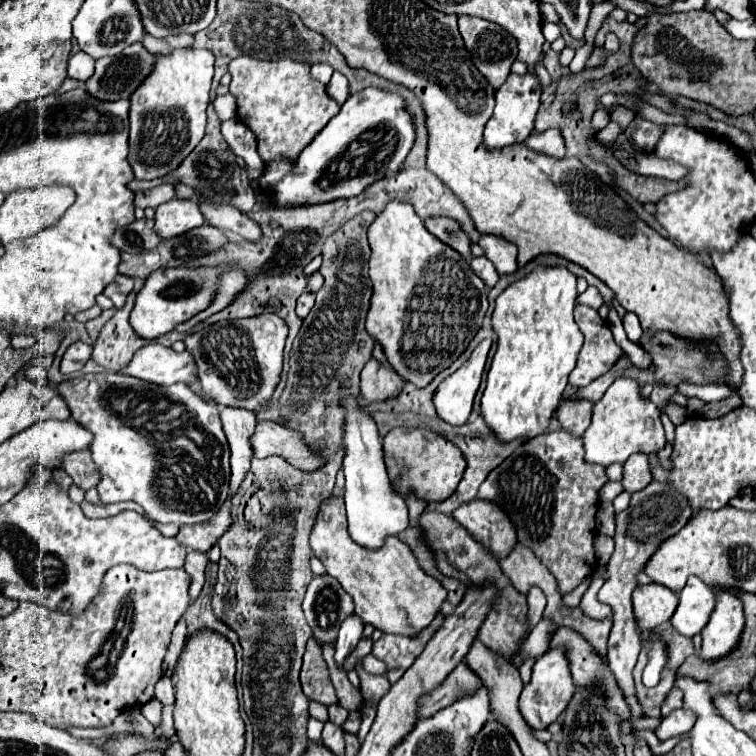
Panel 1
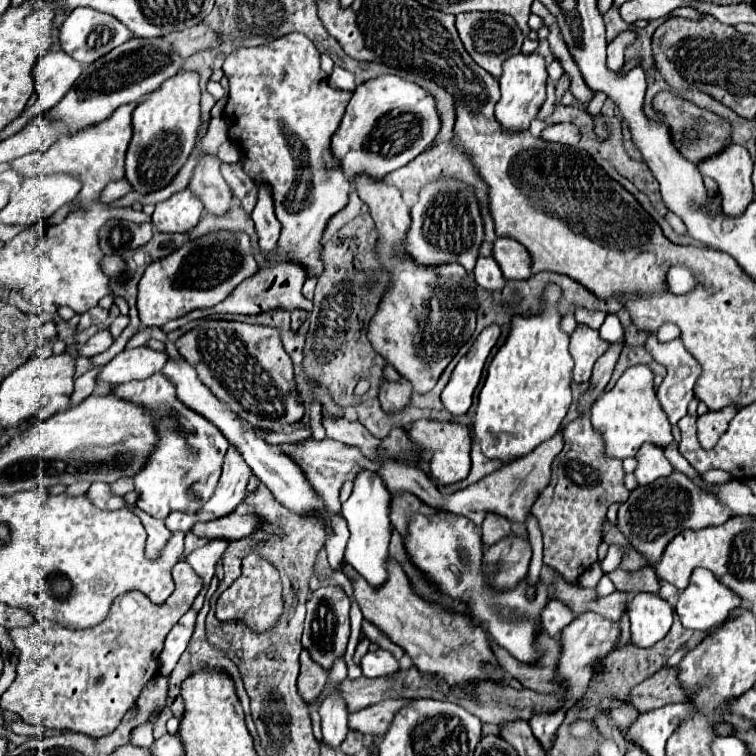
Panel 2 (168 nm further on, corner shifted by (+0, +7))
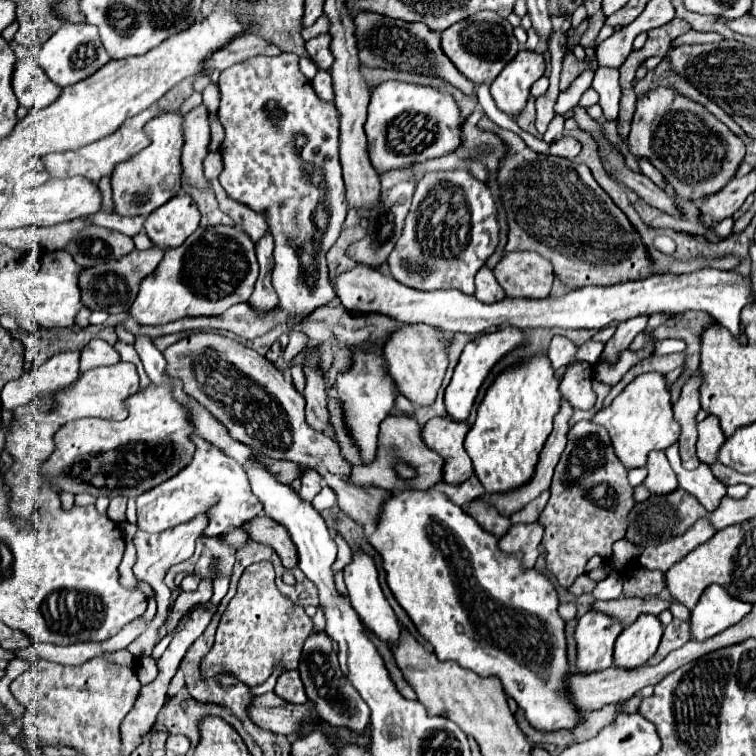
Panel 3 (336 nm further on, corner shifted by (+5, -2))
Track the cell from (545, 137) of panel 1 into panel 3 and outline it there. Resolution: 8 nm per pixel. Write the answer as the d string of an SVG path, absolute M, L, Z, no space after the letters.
M563 137L555 143L551 143L551 155L555 157L565 157L565 159L575 159L581 151L581 143L573 137Z

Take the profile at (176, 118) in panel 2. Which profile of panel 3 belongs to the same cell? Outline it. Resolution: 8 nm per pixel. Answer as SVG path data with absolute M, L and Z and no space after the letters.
M163 111L157 119L145 125L151 145L135 157L119 163L111 175L113 185L113 213L123 217L147 217L157 207L167 203L181 191L181 147L183 147L183 115Z

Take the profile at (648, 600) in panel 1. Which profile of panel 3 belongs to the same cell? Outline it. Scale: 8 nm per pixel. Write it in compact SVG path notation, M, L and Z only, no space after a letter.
M641 615L617 637L613 665L621 669L637 669L645 665L655 655L661 635L663 625L659 619L653 615Z

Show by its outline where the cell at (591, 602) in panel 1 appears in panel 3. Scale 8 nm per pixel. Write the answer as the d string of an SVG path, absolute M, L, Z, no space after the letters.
M611 573L605 581L597 583L593 589L595 599L617 599L621 595L621 577L617 573Z

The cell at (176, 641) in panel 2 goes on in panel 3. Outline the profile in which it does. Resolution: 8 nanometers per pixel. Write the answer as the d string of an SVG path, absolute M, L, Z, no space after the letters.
M223 575L223 577L215 579L215 583L213 583L213 597L211 597L209 603L219 603L227 595L227 591L229 591L229 579L231 579L231 575Z

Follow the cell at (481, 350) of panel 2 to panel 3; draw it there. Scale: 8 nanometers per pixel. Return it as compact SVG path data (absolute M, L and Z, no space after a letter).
M503 327L495 333L483 333L479 335L475 341L467 343L461 357L459 357L459 363L455 367L455 373L453 373L453 379L451 383L447 385L445 389L445 407L447 407L447 413L451 415L451 419L455 421L465 421L471 413L471 407L475 403L475 397L485 381L485 377L489 375L489 371L493 369L493 365L503 359L509 351L513 351L515 347L519 347L521 343L525 343L525 333L521 329L513 329L513 327Z

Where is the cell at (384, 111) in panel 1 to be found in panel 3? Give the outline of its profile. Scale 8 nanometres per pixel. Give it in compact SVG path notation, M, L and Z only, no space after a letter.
M385 81L371 93L365 133L369 139L371 165L379 173L385 173L453 153L461 145L461 111L457 101L441 89Z

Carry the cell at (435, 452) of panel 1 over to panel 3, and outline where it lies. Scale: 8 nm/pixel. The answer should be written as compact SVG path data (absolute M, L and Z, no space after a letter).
M433 417L423 427L423 441L429 449L445 457L445 483L457 485L473 475L471 459L463 447L469 425L451 417Z

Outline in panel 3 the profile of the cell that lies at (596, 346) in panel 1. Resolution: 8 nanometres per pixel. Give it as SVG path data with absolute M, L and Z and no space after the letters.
M577 363L567 369L567 373L559 385L559 391L561 391L561 395L565 395L569 399L569 403L575 409L589 411L595 405L595 393L591 389L591 381L593 381L591 365Z

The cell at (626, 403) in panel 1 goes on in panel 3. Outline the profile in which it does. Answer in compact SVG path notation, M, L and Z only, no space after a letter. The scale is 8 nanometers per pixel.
M643 373L631 385L627 385L625 391L609 407L595 413L593 421L597 425L603 425L609 431L617 457L625 467L633 469L645 465L649 451L667 449L679 439L681 427L675 421L671 407L673 401L671 401L671 391L665 375Z

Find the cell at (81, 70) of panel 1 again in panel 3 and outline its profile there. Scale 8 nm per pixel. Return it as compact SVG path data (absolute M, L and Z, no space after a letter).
M25 57L15 63L13 93L19 105L27 109L43 109L61 95L61 89L49 81L35 57Z

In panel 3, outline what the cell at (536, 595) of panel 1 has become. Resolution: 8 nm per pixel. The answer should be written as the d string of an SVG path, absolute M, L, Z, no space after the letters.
M543 491L539 497L528 503L523 509L515 511L509 519L511 523L533 523L539 519L539 515L549 501L549 491Z

